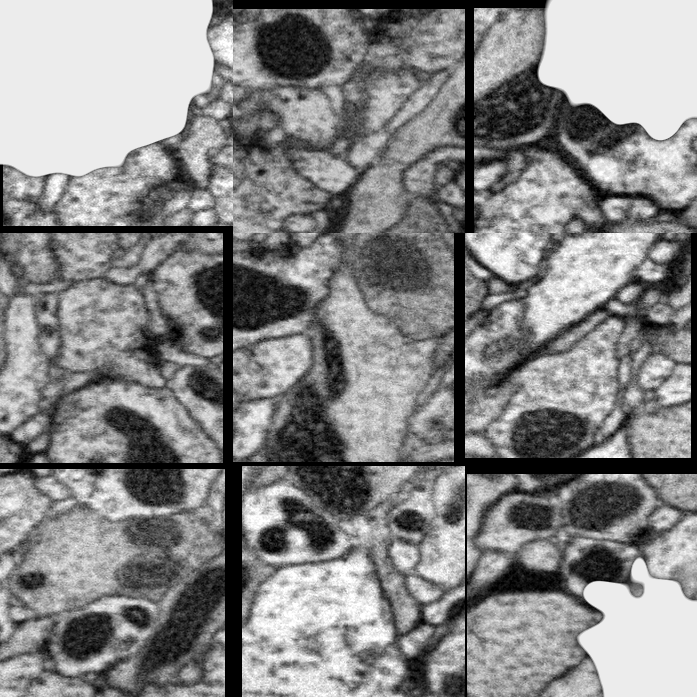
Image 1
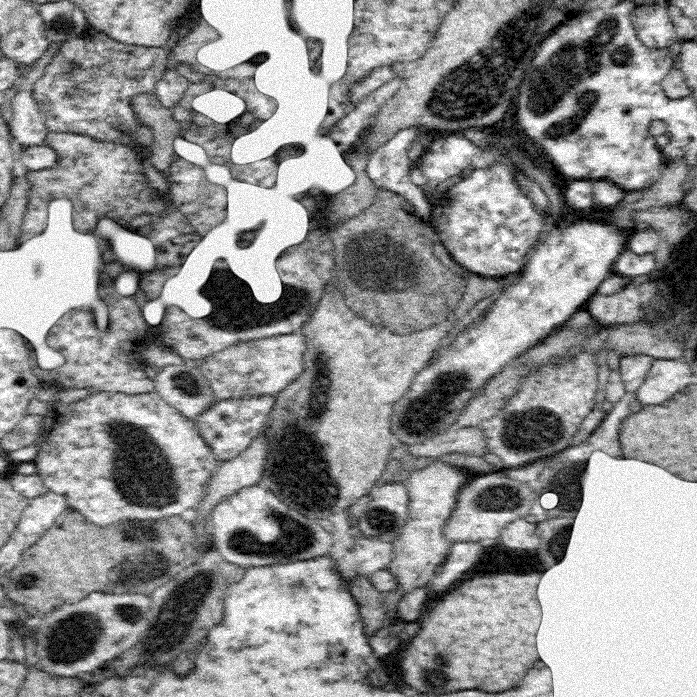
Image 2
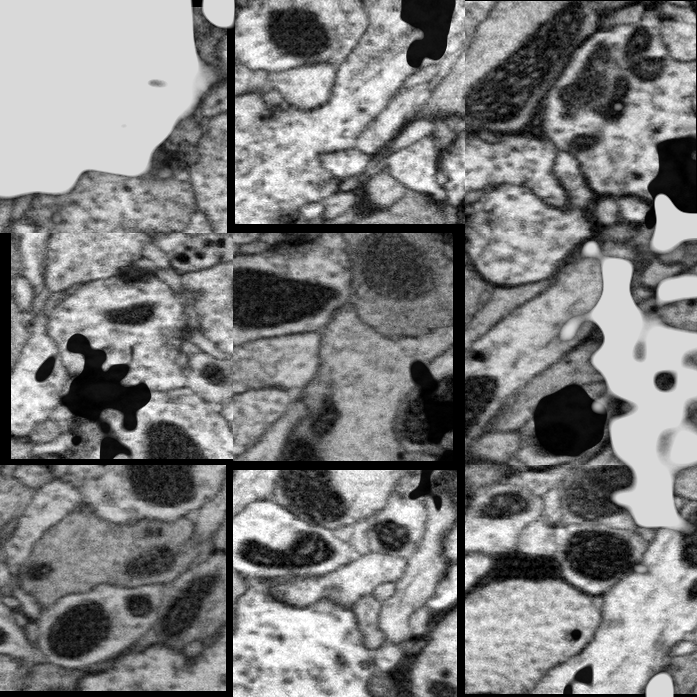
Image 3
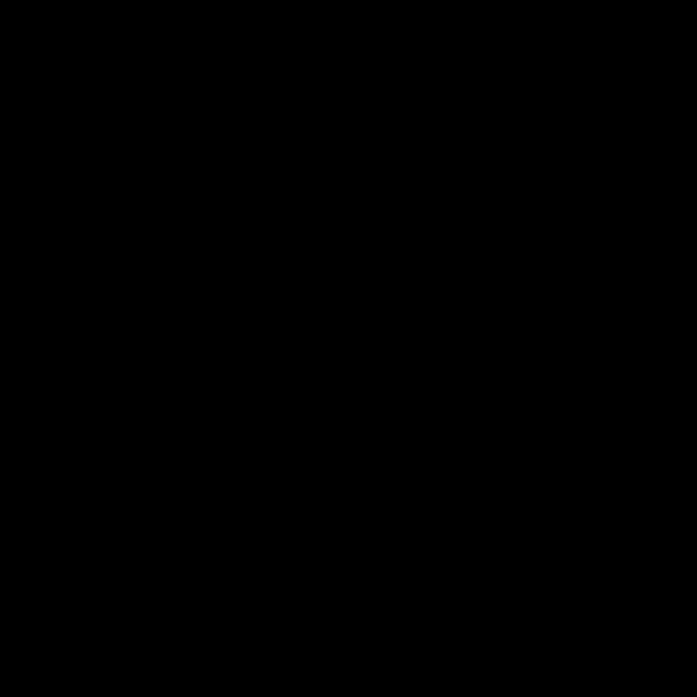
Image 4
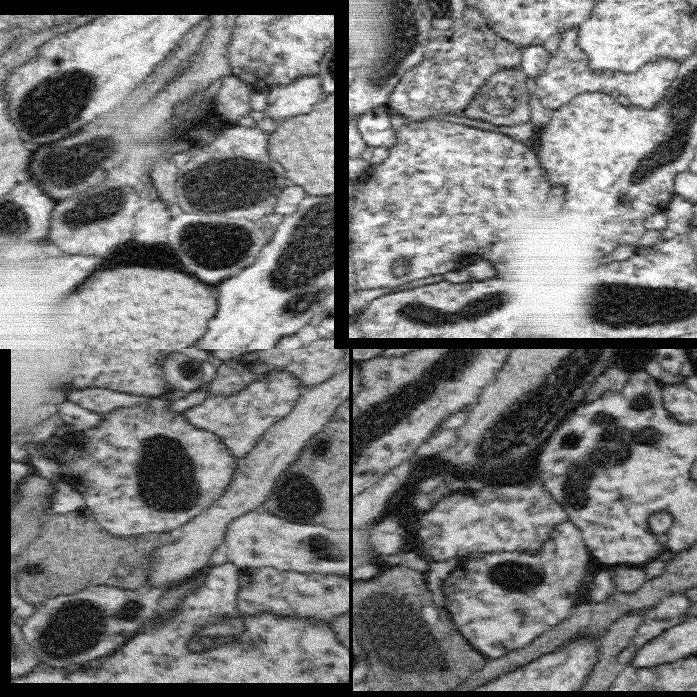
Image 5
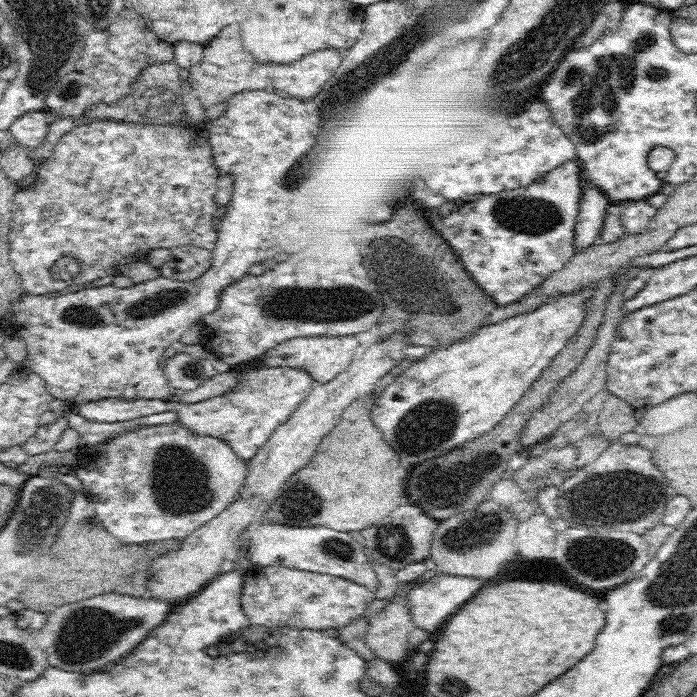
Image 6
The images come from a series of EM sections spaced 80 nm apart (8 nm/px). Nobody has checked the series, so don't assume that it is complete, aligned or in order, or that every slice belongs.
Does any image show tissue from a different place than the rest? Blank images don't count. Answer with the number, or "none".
none

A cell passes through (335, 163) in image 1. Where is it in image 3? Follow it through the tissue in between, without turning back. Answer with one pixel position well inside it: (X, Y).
(350, 163)

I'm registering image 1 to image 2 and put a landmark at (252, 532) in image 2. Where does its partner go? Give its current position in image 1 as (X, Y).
(280, 535)

